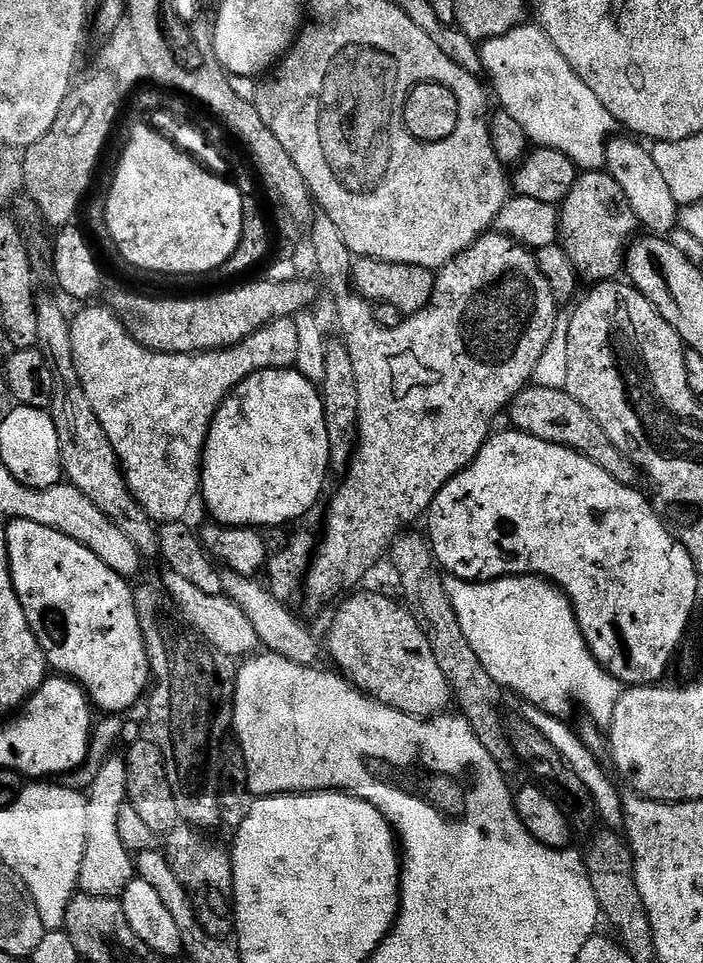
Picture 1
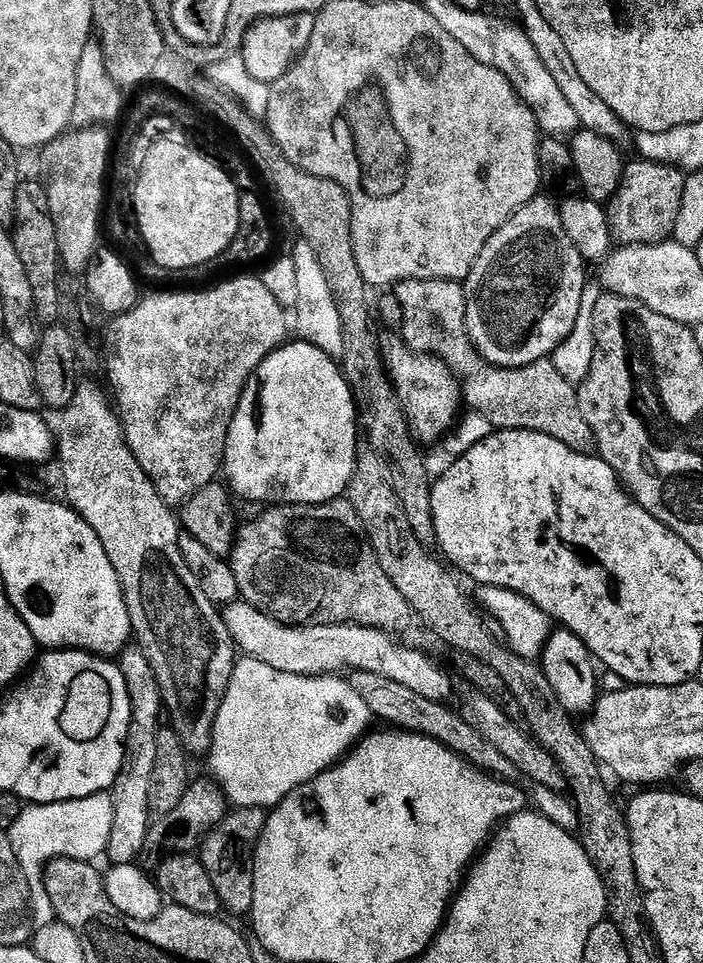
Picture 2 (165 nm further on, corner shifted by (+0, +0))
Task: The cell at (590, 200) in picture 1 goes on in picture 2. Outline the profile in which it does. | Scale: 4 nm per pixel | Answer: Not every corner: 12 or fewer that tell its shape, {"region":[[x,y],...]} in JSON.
{"region":[[636,158],[606,204],[617,245],[667,241],[685,175]]}

